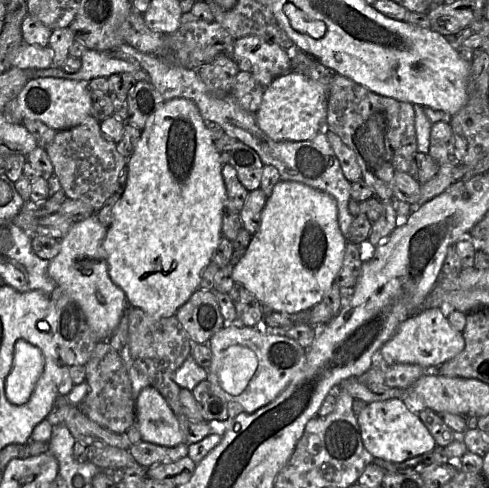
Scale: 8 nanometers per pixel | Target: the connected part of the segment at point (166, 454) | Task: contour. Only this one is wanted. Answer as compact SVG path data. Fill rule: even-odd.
M140 441L129 447L129 452L136 462L148 469L160 462L172 462L187 456L188 445L164 446L151 442Z

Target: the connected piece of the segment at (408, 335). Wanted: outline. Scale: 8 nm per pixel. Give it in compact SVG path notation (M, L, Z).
M425 307L400 324L395 334L381 347L379 355L388 364L417 364L428 370L437 370L460 354L464 347L463 333L449 323L446 309Z

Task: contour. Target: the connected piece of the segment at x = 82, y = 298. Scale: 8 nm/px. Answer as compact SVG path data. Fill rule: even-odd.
M95 214L85 220L76 222L68 233L60 240L59 253L50 260L47 273L66 293L80 306L86 321L100 341L108 341L119 325L119 322L128 308L125 293L111 280L108 272L107 256L103 248L103 240L107 227L99 222Z

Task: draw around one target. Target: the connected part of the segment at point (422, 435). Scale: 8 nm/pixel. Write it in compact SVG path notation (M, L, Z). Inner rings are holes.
M401 398L368 403L357 414L357 421L364 447L373 458L403 462L437 447L435 439L418 414L411 411Z

